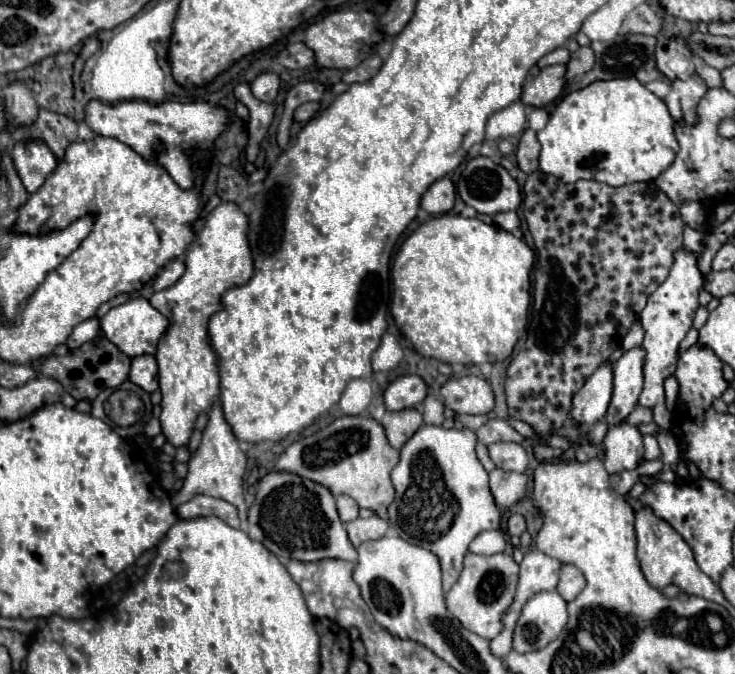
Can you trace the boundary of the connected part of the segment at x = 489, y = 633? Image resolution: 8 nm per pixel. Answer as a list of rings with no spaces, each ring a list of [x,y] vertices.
[[[493,554],[493,556],[465,556],[465,568],[455,582],[455,586],[447,592],[447,610],[469,630],[479,634],[481,638],[493,640],[503,630],[503,614],[509,610],[515,598],[517,588],[517,574],[519,566],[507,554]]]

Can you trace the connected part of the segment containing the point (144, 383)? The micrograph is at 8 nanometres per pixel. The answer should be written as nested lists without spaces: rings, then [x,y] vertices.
[[[145,354],[145,356],[133,358],[129,380],[133,380],[137,386],[145,388],[145,392],[155,392],[159,388],[157,360],[155,360],[155,356]]]

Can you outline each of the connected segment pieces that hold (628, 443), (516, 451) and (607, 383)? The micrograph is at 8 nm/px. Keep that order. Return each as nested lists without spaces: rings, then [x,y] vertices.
[[[621,424],[605,436],[605,470],[609,474],[635,470],[643,462],[643,434],[637,426]]]
[[[495,442],[489,446],[489,456],[493,458],[495,466],[501,470],[525,472],[527,468],[527,454],[521,444],[515,442]]]
[[[603,364],[593,372],[593,376],[585,382],[585,386],[575,392],[571,402],[571,418],[581,426],[593,426],[595,422],[605,418],[609,400],[613,392],[613,370],[611,364]]]

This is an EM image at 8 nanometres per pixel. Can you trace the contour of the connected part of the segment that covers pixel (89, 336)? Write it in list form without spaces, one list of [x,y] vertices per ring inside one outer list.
[[[89,318],[89,320],[77,324],[77,326],[73,328],[69,340],[67,340],[69,350],[75,350],[75,348],[79,348],[79,346],[85,344],[85,342],[93,340],[93,336],[97,336],[99,328],[100,323],[97,318]]]

